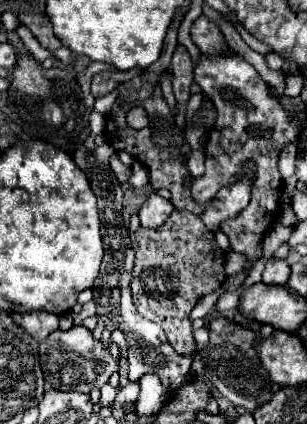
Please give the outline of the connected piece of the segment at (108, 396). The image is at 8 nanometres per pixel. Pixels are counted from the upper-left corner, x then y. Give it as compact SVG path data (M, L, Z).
M108 382L105 383L101 388L101 397L99 400L99 404L101 407L110 406L113 403L115 396L117 395L117 389L112 387Z

